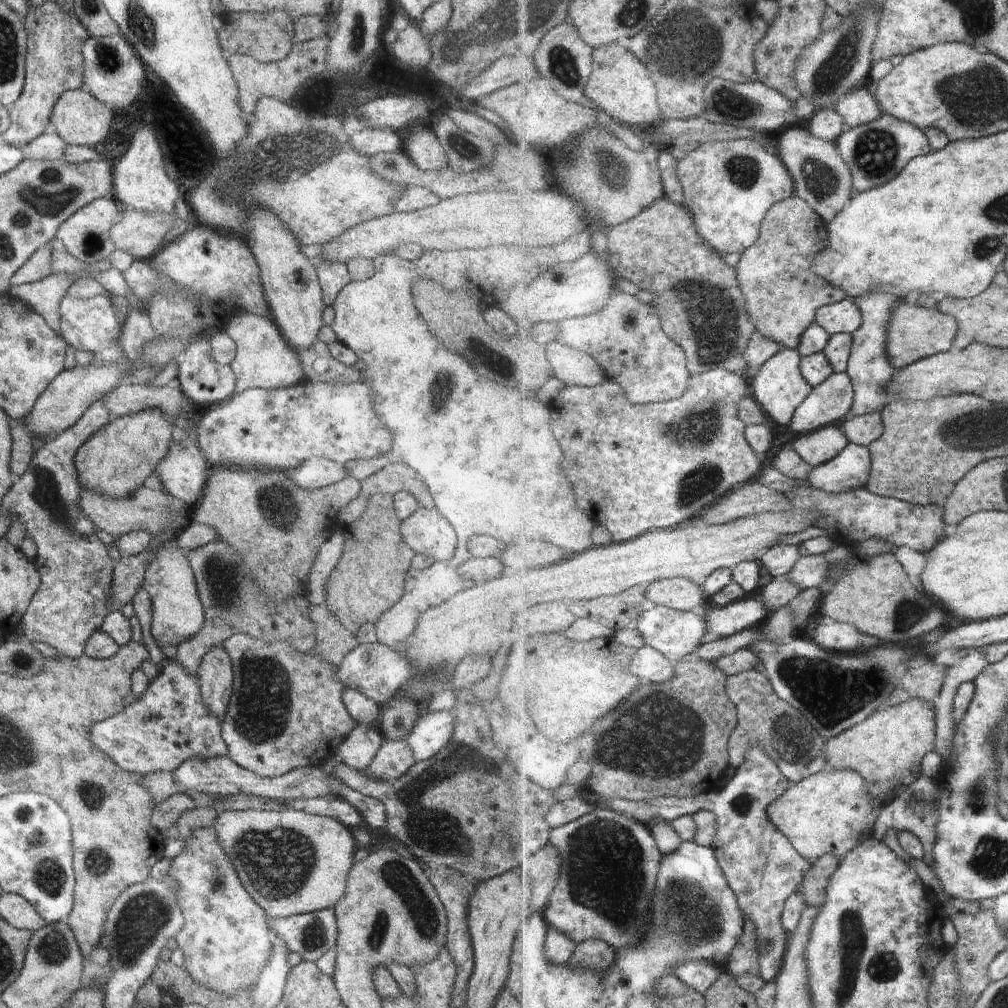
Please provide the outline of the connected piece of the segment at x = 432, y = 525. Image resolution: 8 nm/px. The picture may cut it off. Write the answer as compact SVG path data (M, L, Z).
M418 507L400 523L403 541L416 553L438 561L450 561L456 550L454 527L434 507Z

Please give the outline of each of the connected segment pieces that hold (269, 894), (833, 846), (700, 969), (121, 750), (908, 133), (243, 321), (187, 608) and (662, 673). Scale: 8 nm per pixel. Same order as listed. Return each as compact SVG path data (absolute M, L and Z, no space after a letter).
M286 808L278 812L248 809L245 811L220 811L212 827L219 838L219 843L223 846L224 852L231 860L242 886L248 891L248 894L254 899L254 902L264 910L268 920L277 918L283 919L291 917L292 915L332 909L339 900L344 898L347 889L347 878L349 877L350 869L354 863L355 851L359 848L359 844L350 833L350 830L336 819L325 817L324 815L313 815L293 808Z
M827 768L792 785L786 794L771 804L769 813L792 844L806 858L815 861L830 853L843 859L858 845L872 839L883 811L875 805L863 774L852 769Z
M690 960L677 966L673 972L687 982L688 986L706 995L707 990L719 981L722 971L723 969L714 962Z
M169 660L164 664L164 670L149 683L146 692L140 698L113 717L94 724L90 738L94 746L100 748L122 770L142 776L164 771L172 773L185 760L192 757L202 757L204 761L214 755L224 757L228 754L228 749L221 737L221 721L203 703L200 691L199 678L189 673L178 661Z
M886 114L874 122L851 128L836 143L853 172L856 193L871 191L894 181L916 157L933 151L931 139L926 130Z
M239 311L230 315L222 329L237 344L237 353L229 364L235 374L235 394L246 389L275 389L293 385L307 372L301 358L272 321Z
M172 537L169 541L164 541L155 550L155 555L145 570L143 587L152 602L151 633L155 642L178 646L200 630L204 622L204 611L193 570L184 552L177 547L175 539Z
M644 645L633 656L631 671L641 678L642 683L664 684L672 681L676 669L674 662L653 645Z

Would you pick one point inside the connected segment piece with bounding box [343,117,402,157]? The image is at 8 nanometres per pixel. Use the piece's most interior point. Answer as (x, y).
(367, 141)

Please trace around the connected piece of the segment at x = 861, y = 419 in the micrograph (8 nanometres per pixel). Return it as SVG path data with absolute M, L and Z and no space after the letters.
M880 411L850 417L842 424L842 427L852 443L867 447L879 441L887 432L883 413Z

